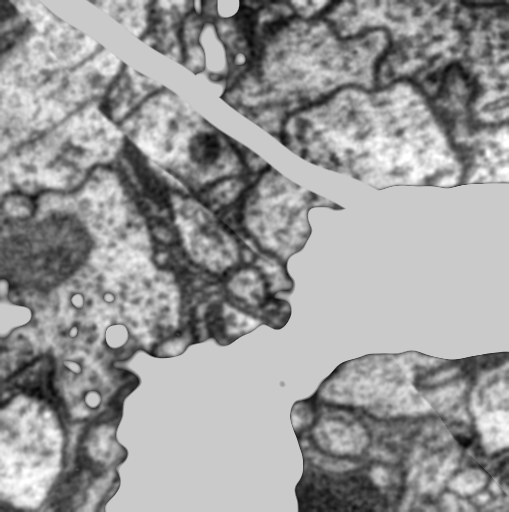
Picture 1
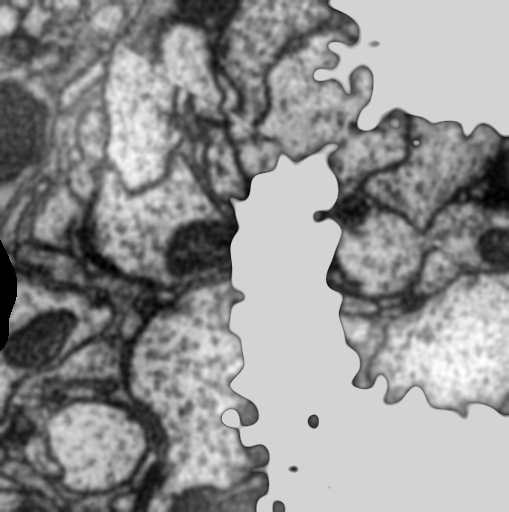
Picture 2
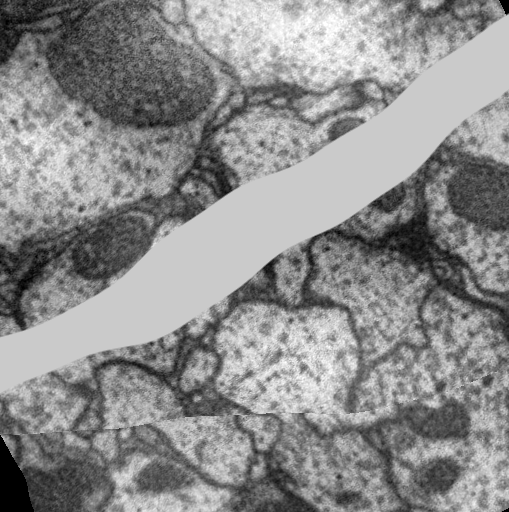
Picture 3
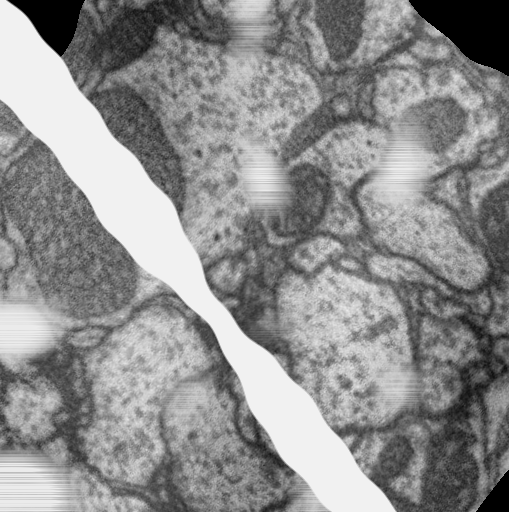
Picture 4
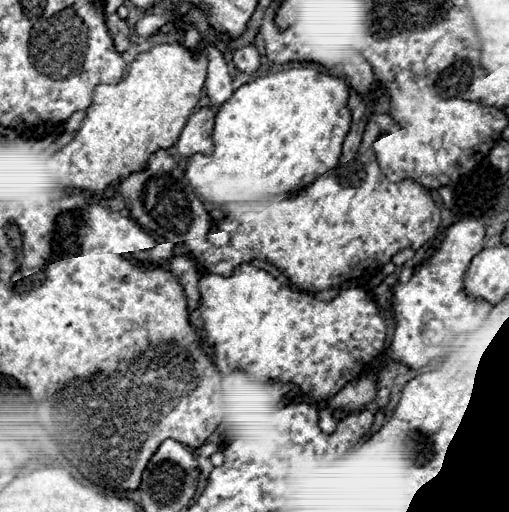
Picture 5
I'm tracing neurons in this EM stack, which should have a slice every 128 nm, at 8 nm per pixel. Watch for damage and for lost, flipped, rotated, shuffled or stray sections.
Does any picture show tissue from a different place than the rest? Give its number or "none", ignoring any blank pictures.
none

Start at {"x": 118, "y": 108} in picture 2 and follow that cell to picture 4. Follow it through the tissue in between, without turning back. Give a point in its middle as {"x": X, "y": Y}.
{"x": 402, "y": 219}

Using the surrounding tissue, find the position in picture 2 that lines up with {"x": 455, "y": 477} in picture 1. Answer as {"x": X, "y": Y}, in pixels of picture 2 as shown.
{"x": 40, "y": 10}

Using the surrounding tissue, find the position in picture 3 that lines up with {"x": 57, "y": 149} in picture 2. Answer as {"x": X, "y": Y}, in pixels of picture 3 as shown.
{"x": 111, "y": 444}

